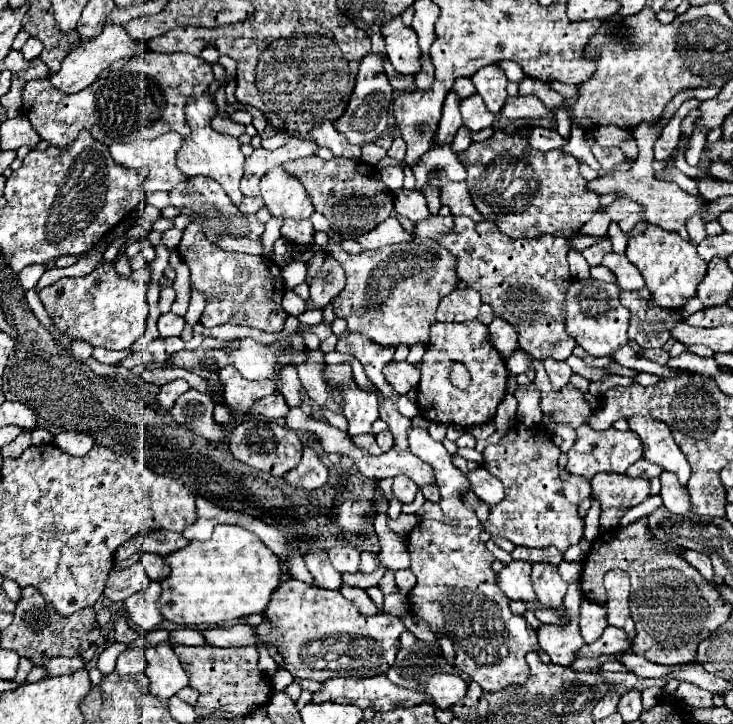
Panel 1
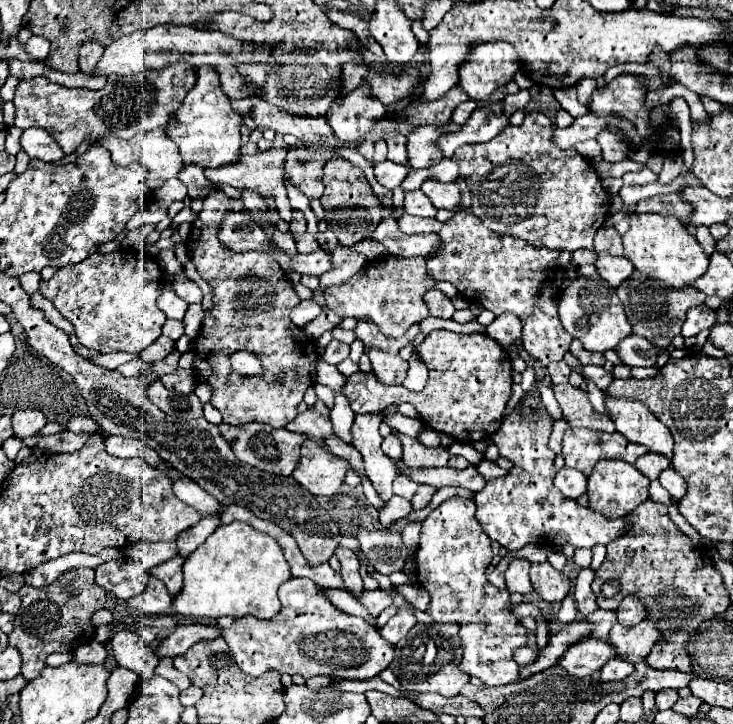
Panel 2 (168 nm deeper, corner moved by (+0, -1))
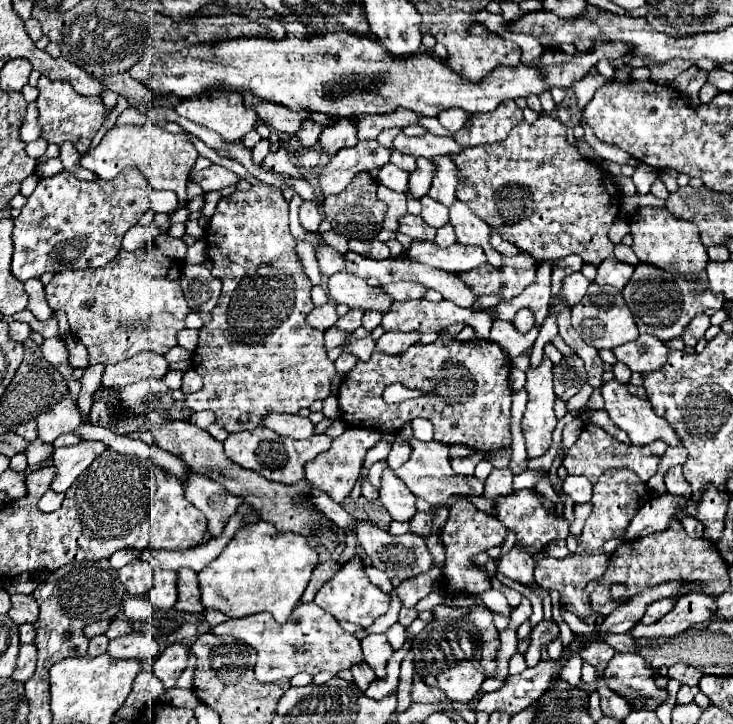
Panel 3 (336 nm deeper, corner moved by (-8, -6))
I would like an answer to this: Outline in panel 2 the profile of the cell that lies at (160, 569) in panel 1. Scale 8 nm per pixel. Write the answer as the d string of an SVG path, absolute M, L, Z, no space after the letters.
M176 556L176 558L166 560L166 562L162 562L150 570L152 576L160 578L166 584L172 598L182 590L182 564L184 564L184 560L186 558Z

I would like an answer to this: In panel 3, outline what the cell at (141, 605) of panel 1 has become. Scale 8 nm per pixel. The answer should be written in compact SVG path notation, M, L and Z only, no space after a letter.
M154 569L154 587L148 591L147 599L154 609L172 609L176 603L176 573Z

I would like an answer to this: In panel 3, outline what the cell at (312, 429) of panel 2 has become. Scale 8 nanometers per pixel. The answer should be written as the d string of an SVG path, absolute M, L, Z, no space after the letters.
M268 415L264 419L264 427L276 431L278 435L286 435L290 439L308 439L314 435L314 423L300 415Z

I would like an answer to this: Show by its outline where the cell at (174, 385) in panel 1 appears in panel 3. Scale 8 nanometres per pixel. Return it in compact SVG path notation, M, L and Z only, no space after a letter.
M188 369L188 371L184 373L184 379L182 379L182 393L190 395L190 393L196 393L200 387L202 387L200 375L198 375L194 369Z

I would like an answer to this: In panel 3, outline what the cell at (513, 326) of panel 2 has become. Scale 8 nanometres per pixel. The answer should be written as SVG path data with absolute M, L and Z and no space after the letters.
M520 309L516 313L516 319L514 319L514 329L518 333L524 333L526 335L532 327L534 327L534 315L532 315L532 311L530 309Z

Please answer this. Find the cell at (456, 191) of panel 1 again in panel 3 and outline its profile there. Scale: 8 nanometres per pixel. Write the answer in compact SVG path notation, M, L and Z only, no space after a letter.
M436 157L434 161L438 165L438 173L436 173L436 179L432 181L428 195L434 201L450 207L456 201L456 187L458 183L462 183L462 177L458 175L456 165L450 157Z

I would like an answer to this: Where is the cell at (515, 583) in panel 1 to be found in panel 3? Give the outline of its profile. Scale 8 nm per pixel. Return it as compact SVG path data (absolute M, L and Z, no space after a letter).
M516 547L508 555L502 555L498 559L498 569L508 579L524 583L524 585L532 585L534 583L534 567L536 567L534 557L524 553L524 551L518 551Z

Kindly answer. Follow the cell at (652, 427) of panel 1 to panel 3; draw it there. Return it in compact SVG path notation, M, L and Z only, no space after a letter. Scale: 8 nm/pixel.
M616 379L608 381L604 387L602 387L602 397L604 397L604 405L606 405L606 413L610 415L610 419L614 421L614 425L618 425L622 431L628 433L630 437L630 443L636 445L636 447L644 447L646 443L652 443L652 441L658 441L662 439L664 443L668 443L668 447L680 447L680 439L676 437L674 429L670 427L670 423L664 419L664 417L658 417L650 403L646 399L640 399L636 395L630 395L626 391L626 387L622 383L618 383Z

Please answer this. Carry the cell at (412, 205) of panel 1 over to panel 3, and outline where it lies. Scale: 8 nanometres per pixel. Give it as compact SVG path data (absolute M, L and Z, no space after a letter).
M422 197L422 219L432 227L442 227L448 223L448 207L436 203L432 197Z

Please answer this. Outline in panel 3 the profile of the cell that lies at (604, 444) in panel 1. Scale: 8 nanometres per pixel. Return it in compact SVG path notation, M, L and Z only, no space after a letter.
M584 425L582 427L582 433L578 437L578 441L572 445L572 449L568 451L566 459L564 459L564 465L568 469L568 475L584 475L588 477L592 483L596 483L596 479L606 471L606 469L612 469L612 467L626 467L630 471L634 471L640 479L648 481L654 473L656 473L656 467L658 467L658 461L660 461L660 455L666 451L666 443L664 441L654 441L650 445L644 445L644 447L634 447L634 445L626 445L626 443L620 443L616 441L612 435L608 435L604 429L596 427L596 425Z

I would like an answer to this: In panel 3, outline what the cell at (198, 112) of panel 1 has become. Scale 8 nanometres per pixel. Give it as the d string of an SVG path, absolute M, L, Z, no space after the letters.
M218 89L216 93L212 95L200 95L200 97L192 97L192 99L184 99L176 105L174 109L178 115L198 123L198 125L204 125L212 131L216 131L226 145L234 145L234 143L240 143L242 137L252 131L256 127L256 121L258 121L258 115L254 111L248 111L244 107L244 99L240 93L236 91L228 91L228 89Z

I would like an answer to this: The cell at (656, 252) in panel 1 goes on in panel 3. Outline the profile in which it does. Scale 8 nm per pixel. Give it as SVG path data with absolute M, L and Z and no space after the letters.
M640 209L630 223L630 233L634 237L632 249L640 263L672 271L674 275L700 275L708 267L706 247L700 243L694 223L670 215L666 209Z

